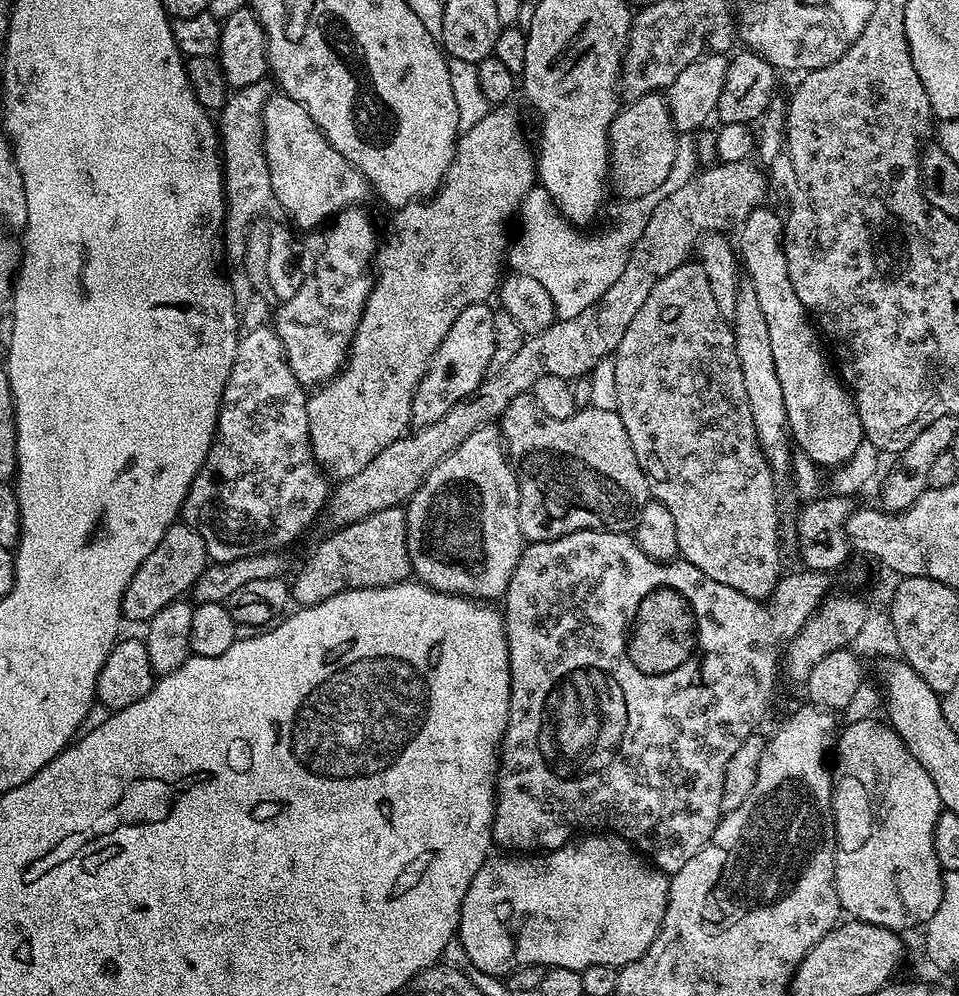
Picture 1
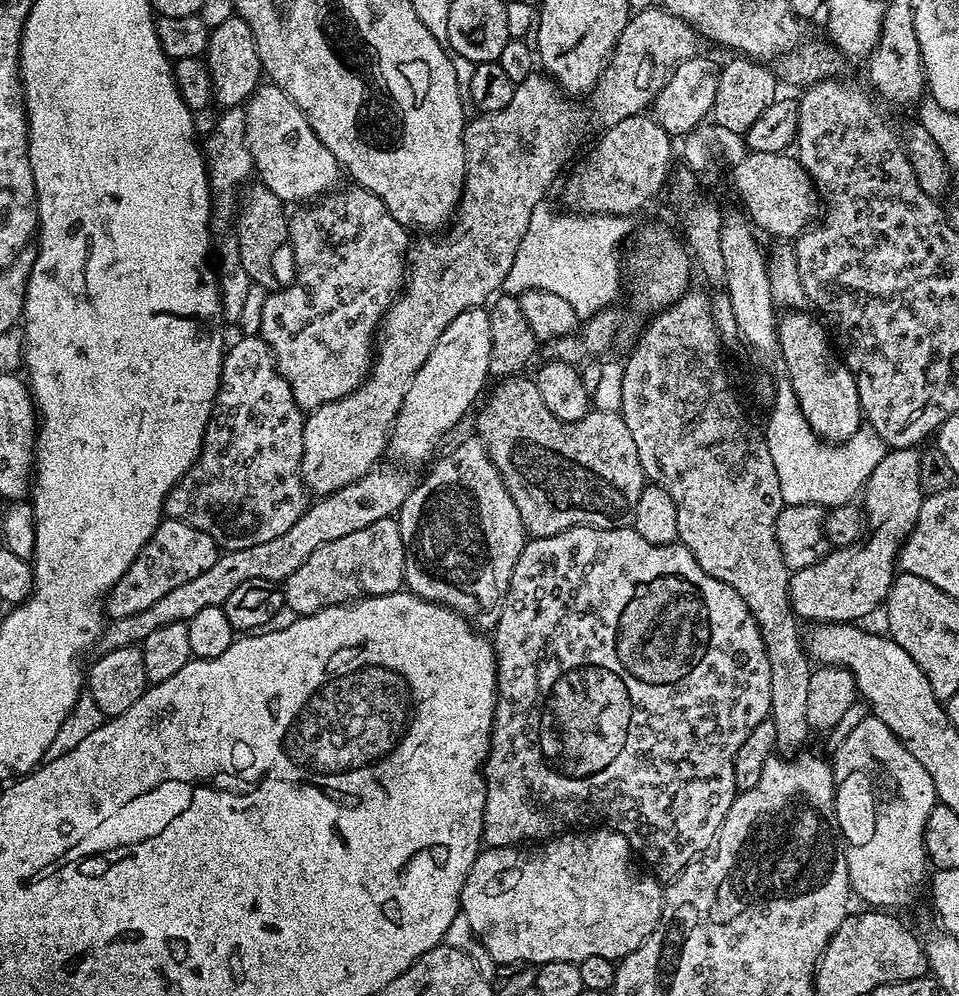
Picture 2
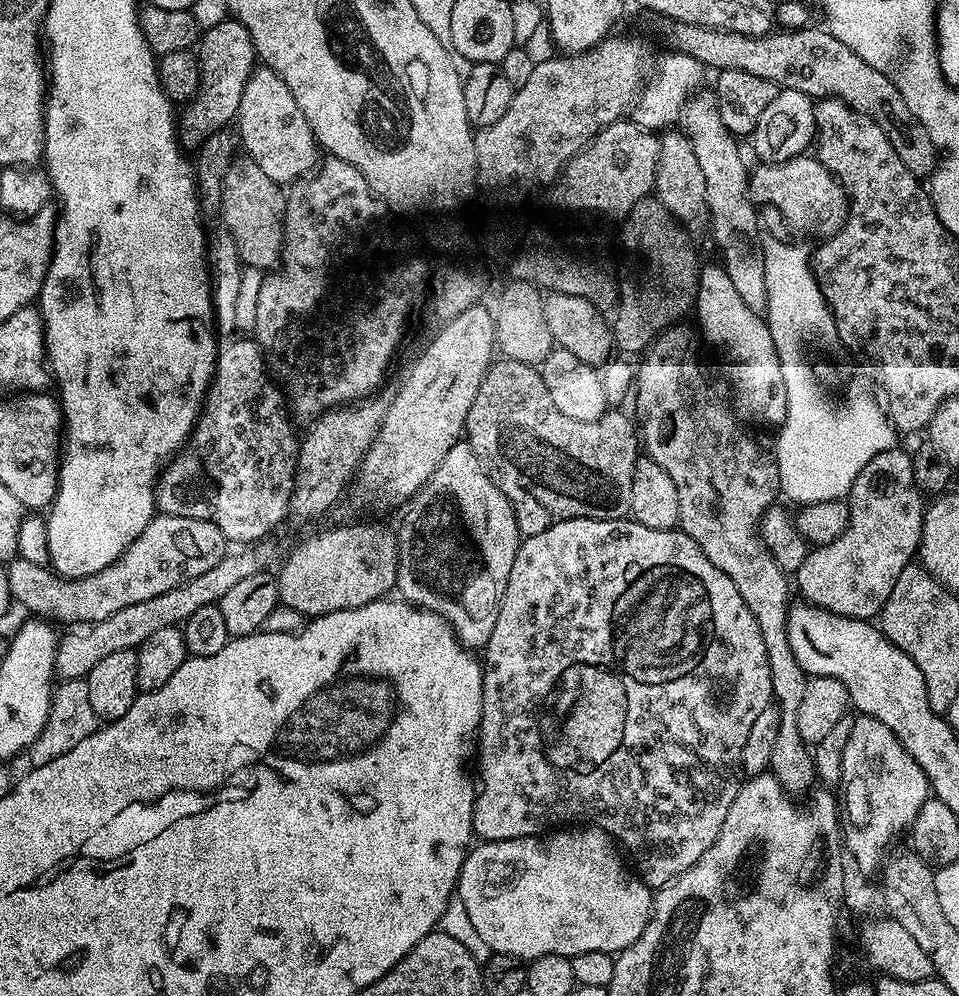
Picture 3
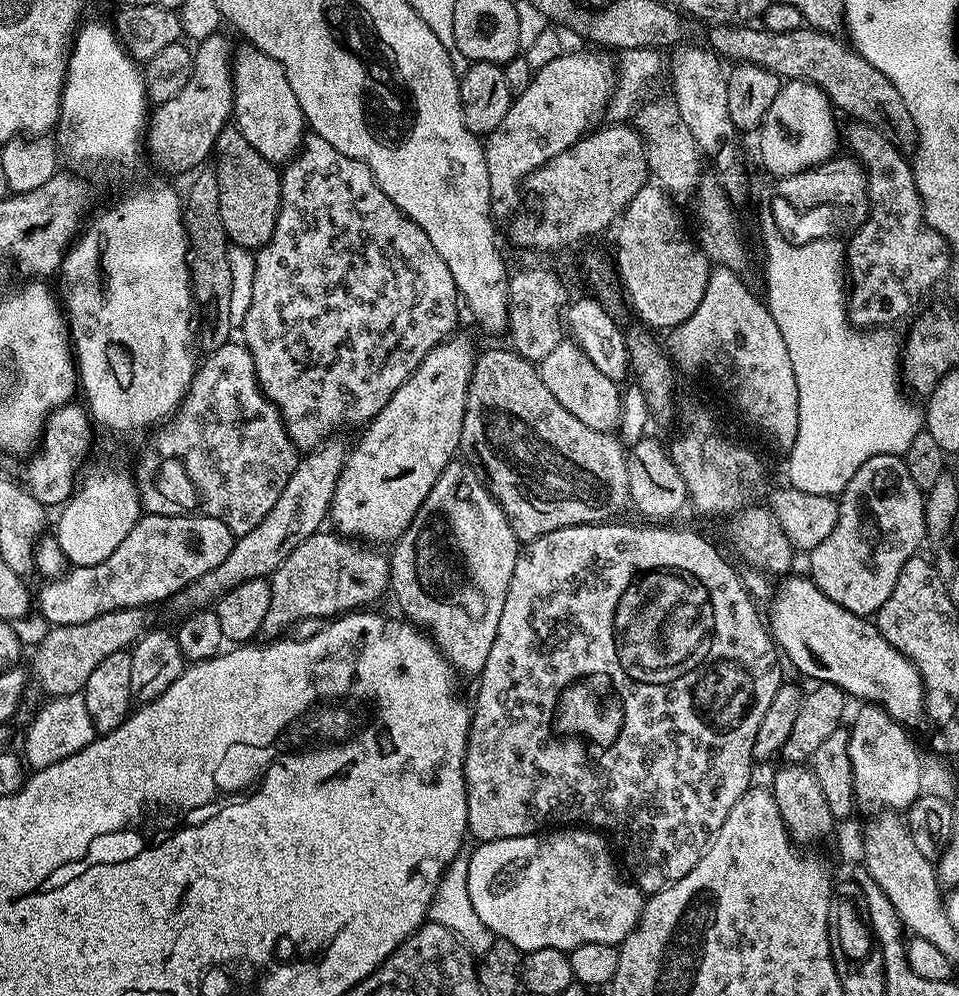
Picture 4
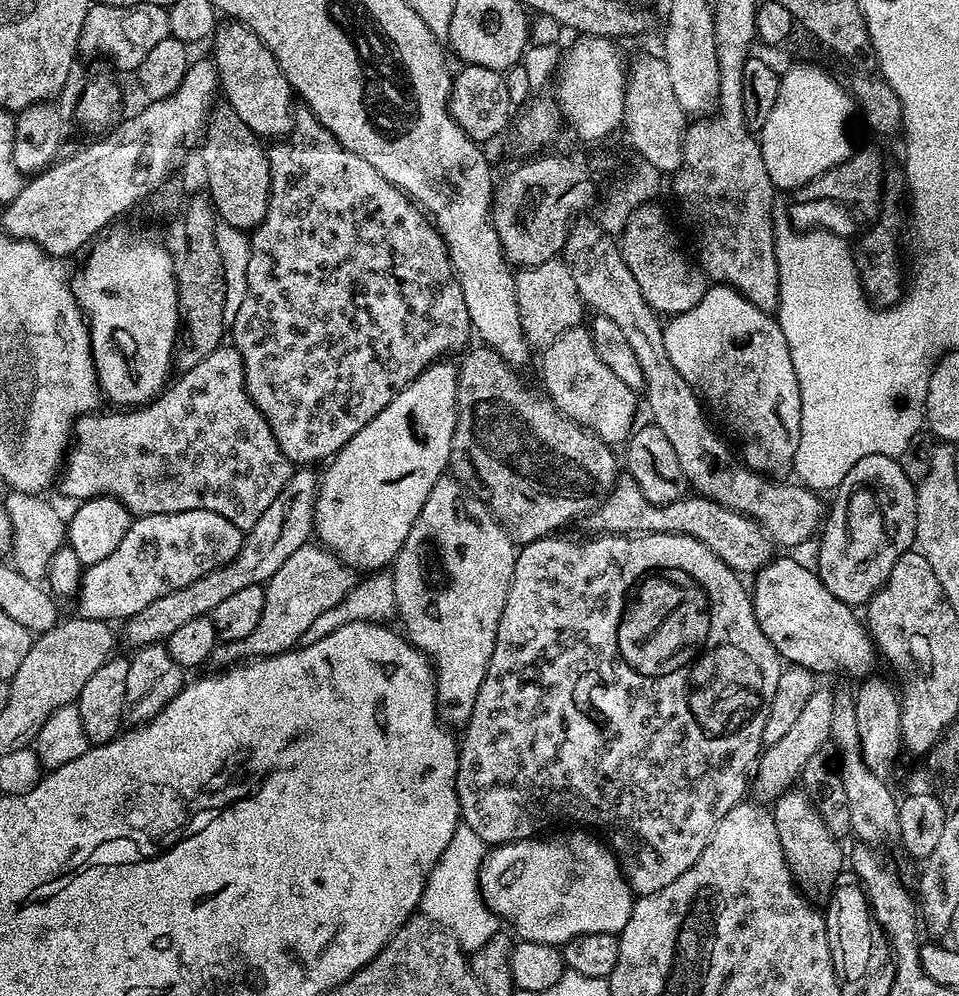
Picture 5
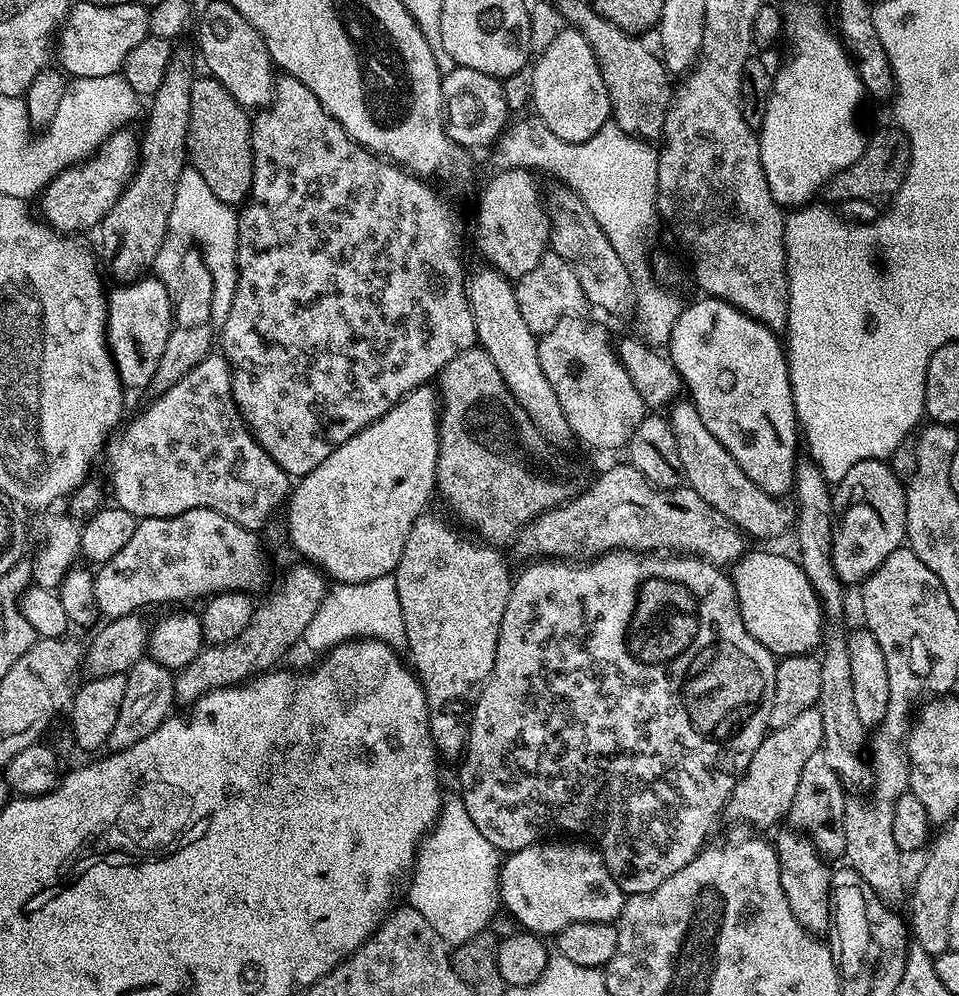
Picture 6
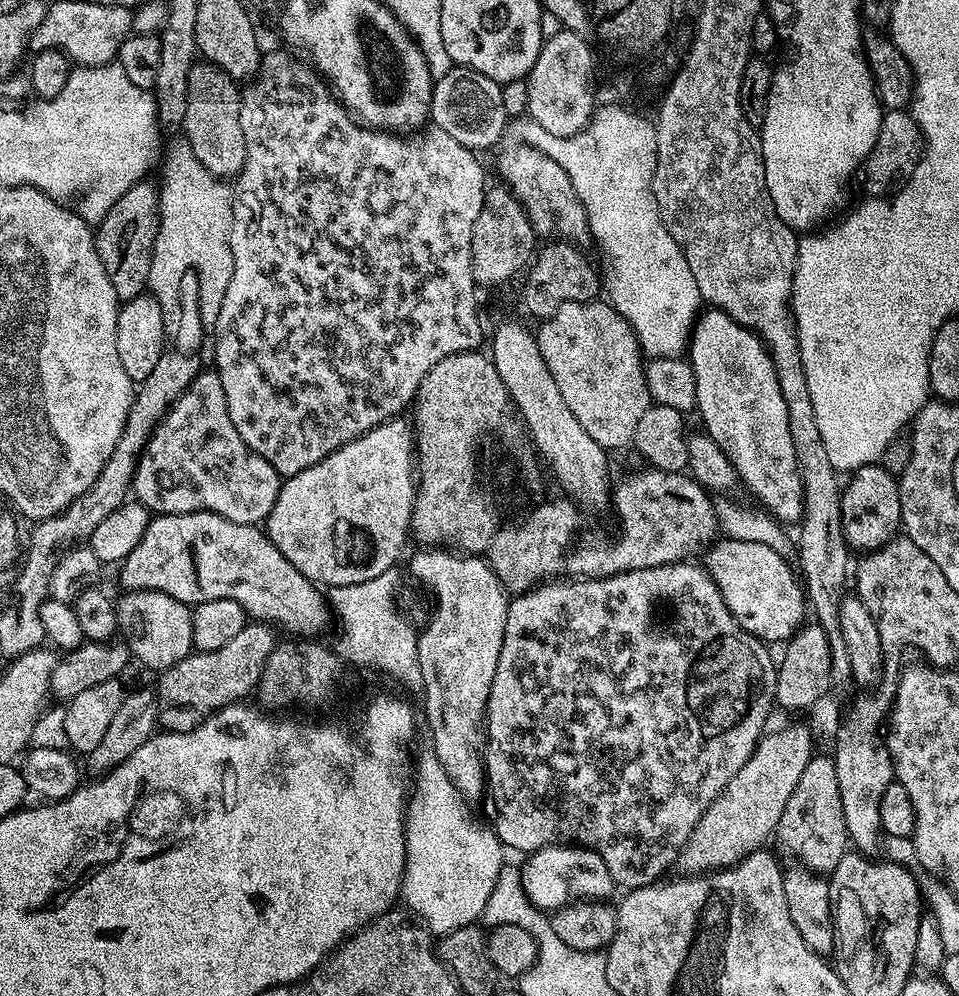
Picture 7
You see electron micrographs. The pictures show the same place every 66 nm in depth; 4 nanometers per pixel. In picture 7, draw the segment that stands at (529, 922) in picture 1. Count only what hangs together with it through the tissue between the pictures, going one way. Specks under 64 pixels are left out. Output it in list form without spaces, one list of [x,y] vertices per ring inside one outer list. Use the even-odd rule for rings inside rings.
[[[558,844],[551,848],[539,848],[525,860],[528,861],[520,868],[520,885],[535,908],[555,910],[573,902],[604,902],[614,892],[606,862],[588,848]]]

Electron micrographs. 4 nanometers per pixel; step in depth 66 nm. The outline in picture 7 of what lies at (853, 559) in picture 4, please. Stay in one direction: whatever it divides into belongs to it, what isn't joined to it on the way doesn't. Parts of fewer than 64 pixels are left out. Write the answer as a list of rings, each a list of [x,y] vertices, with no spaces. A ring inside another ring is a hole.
[[[879,463],[855,469],[840,493],[840,531],[853,553],[874,552],[901,531],[900,485]]]

